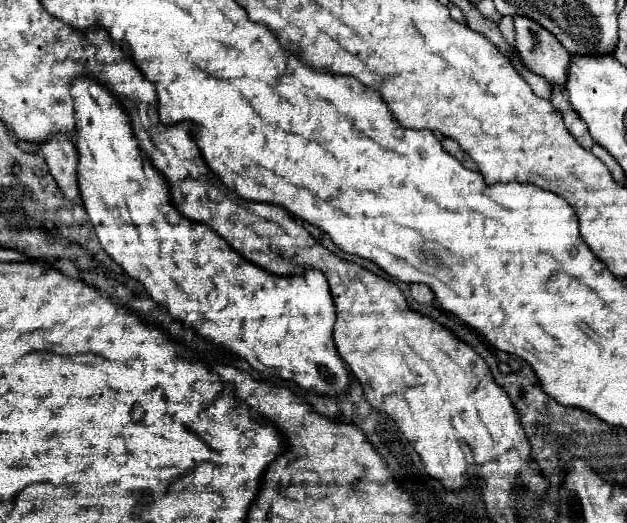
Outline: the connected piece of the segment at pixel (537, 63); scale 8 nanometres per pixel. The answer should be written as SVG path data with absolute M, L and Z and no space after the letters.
M512 16L516 30L516 50L524 66L544 76L550 84L564 86L570 54L546 28L540 28L534 20L526 16Z

